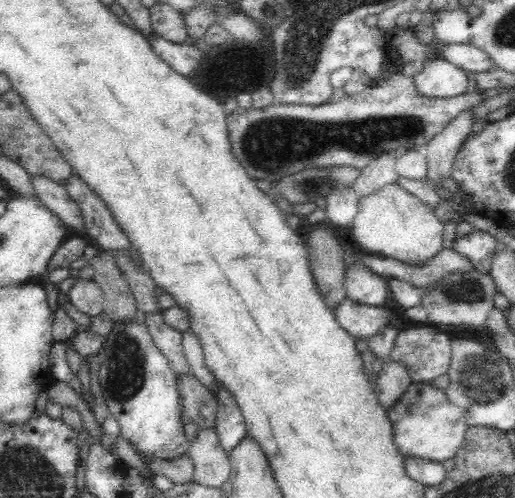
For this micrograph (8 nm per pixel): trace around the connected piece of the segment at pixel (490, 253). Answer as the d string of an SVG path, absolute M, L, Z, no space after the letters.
M475 230L470 235L460 237L454 245L454 250L468 258L477 271L489 274L497 246L498 241L490 233Z

